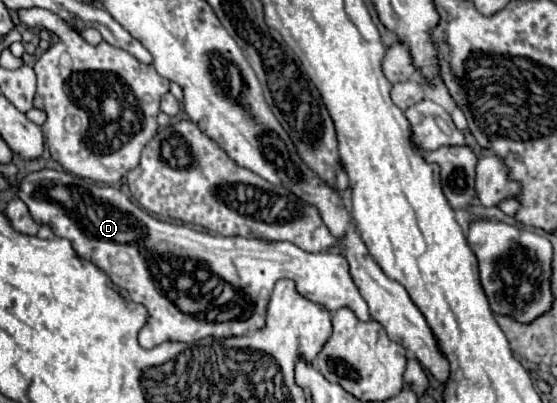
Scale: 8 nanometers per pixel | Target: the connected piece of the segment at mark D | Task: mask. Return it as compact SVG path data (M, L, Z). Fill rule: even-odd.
M39 170L31 172L17 182L17 196L27 204L31 218L37 224L45 224L53 230L55 236L67 238L75 252L97 264L107 276L123 290L129 292L133 302L147 306L149 322L139 332L139 344L143 348L153 348L161 342L195 342L205 336L223 338L223 336L247 336L265 324L265 306L273 292L273 286L281 278L289 278L295 282L297 292L325 306L329 312L339 308L349 308L359 320L371 320L367 302L361 298L355 282L349 276L349 266L345 256L331 252L303 252L291 242L271 242L259 238L243 238L243 236L213 236L207 232L195 232L189 226L179 226L171 222L157 220L155 216L143 212L135 206L119 188L81 182L79 176L71 176L67 172L57 170ZM65 186L75 198L75 208L63 208L59 200L51 200L51 188ZM229 288L233 294L231 300L223 300L223 290Z

